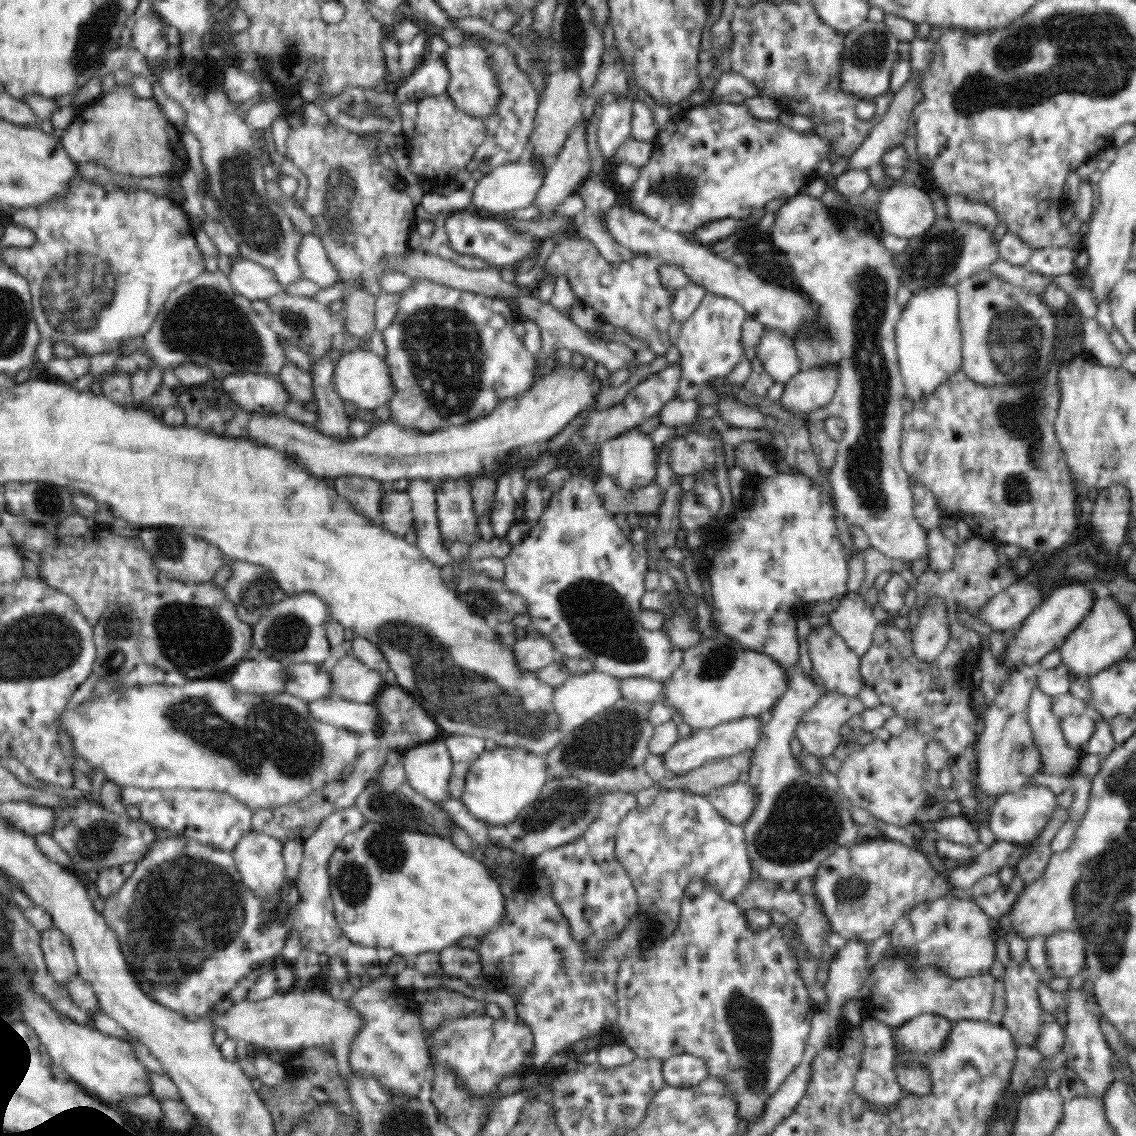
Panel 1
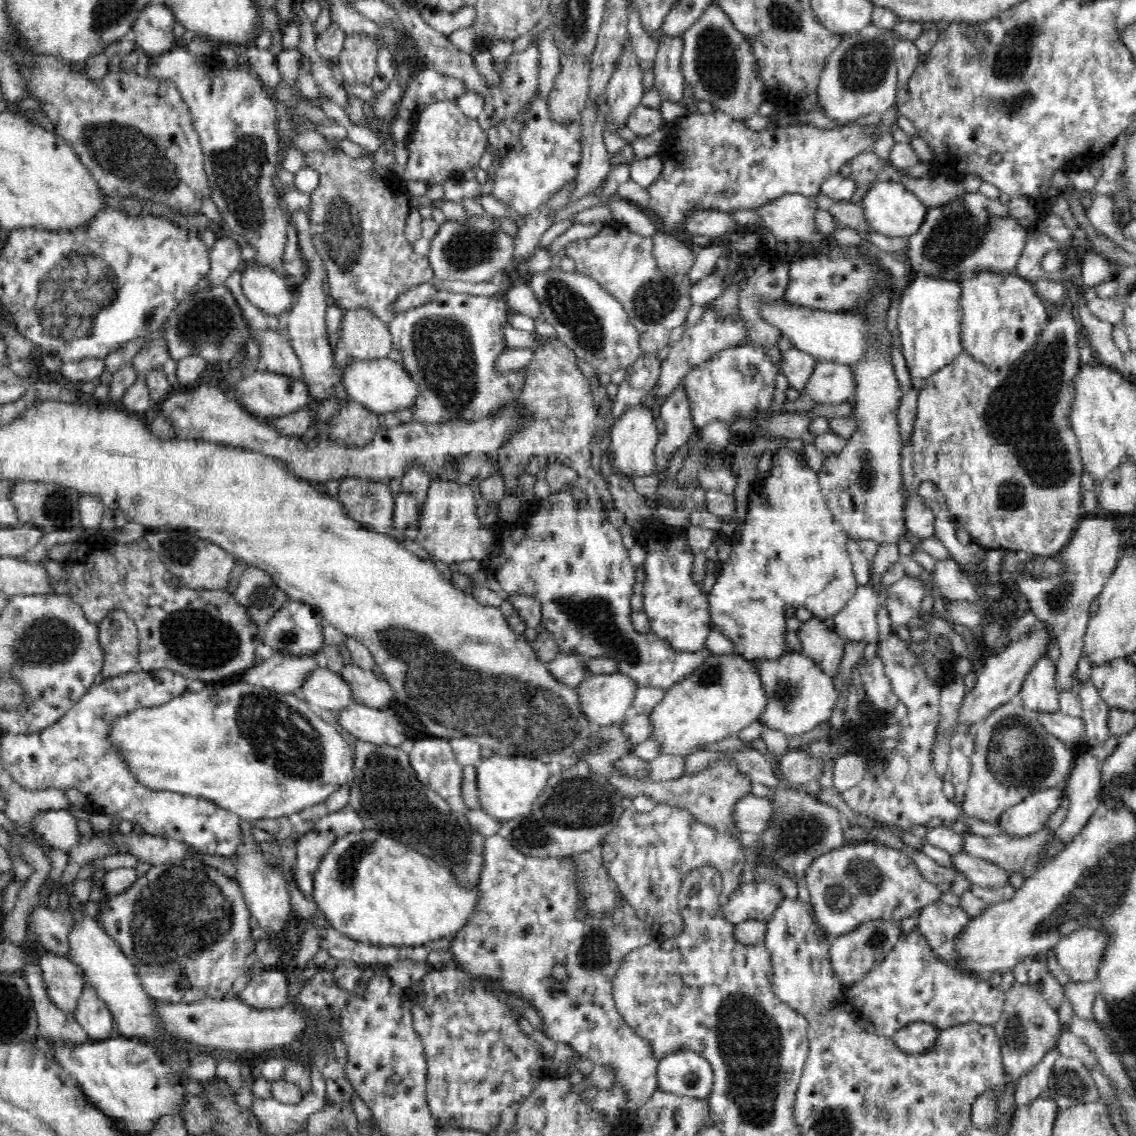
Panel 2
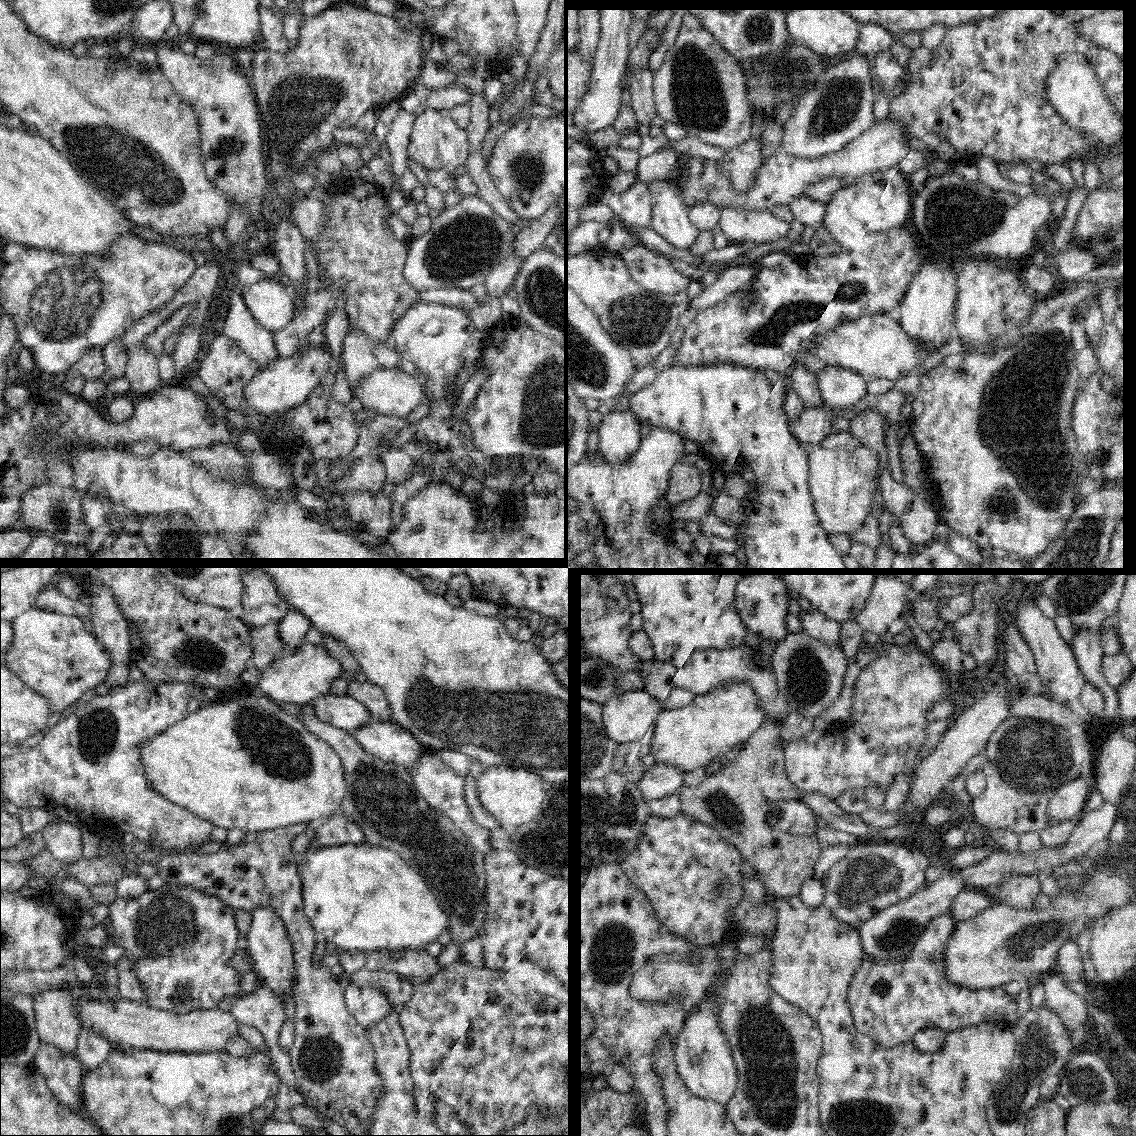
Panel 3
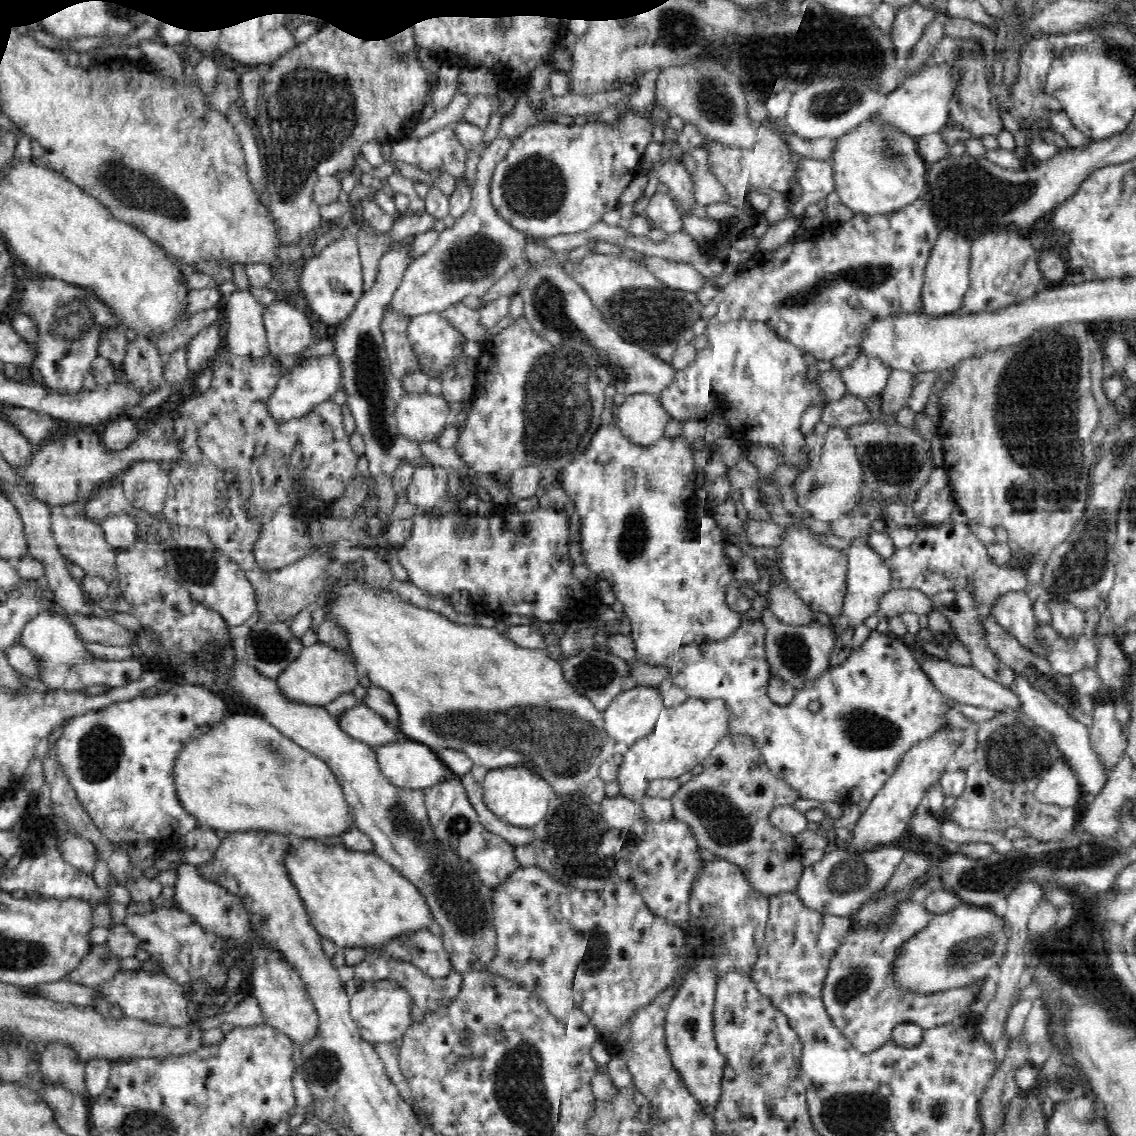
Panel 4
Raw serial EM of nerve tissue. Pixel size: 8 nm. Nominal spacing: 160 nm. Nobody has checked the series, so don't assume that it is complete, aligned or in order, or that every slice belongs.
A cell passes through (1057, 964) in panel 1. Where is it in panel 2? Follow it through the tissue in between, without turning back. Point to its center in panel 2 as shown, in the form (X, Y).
(1081, 954)

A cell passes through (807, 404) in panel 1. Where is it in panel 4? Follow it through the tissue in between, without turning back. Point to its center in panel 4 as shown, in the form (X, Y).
(868, 375)

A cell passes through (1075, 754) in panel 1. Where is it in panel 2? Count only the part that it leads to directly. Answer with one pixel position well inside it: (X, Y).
(1040, 693)

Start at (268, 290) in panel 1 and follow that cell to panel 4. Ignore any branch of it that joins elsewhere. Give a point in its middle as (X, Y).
(288, 329)

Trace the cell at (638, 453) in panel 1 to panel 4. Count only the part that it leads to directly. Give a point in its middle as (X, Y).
(641, 417)

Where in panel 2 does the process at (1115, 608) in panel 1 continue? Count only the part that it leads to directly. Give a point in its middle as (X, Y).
(1127, 611)

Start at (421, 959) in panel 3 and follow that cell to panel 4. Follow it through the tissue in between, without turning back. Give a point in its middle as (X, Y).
(429, 994)

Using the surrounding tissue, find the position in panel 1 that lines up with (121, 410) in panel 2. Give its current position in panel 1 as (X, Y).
(121, 410)

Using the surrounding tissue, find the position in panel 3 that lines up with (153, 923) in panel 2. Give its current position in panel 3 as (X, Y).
(148, 932)

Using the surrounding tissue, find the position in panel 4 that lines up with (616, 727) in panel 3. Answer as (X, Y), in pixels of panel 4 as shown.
(606, 724)

